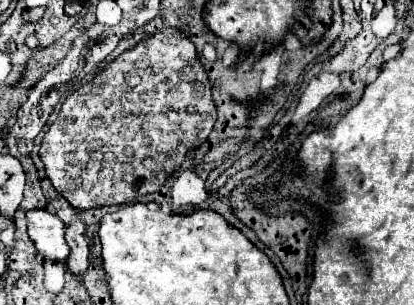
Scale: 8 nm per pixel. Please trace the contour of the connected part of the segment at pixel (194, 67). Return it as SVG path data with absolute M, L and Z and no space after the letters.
M162 29L156 35L152 35L150 39L140 41L136 47L132 47L130 51L124 51L118 59L114 59L112 63L108 63L98 75L94 75L92 81L88 81L86 85L82 85L80 89L76 89L62 105L62 111L58 115L58 119L52 123L52 127L48 129L48 133L44 135L42 143L40 143L40 159L44 161L46 167L46 175L52 181L52 185L56 187L56 191L76 209L94 209L94 207L102 207L102 205L120 205L120 203L130 203L136 197L142 197L146 193L154 193L158 191L166 179L170 179L174 173L178 173L182 169L182 163L186 161L186 155L190 155L194 149L198 149L210 135L212 127L216 123L216 107L210 95L210 83L208 83L208 75L204 73L198 57L196 57L196 49L194 45L188 41L188 37L184 37L178 29Z

